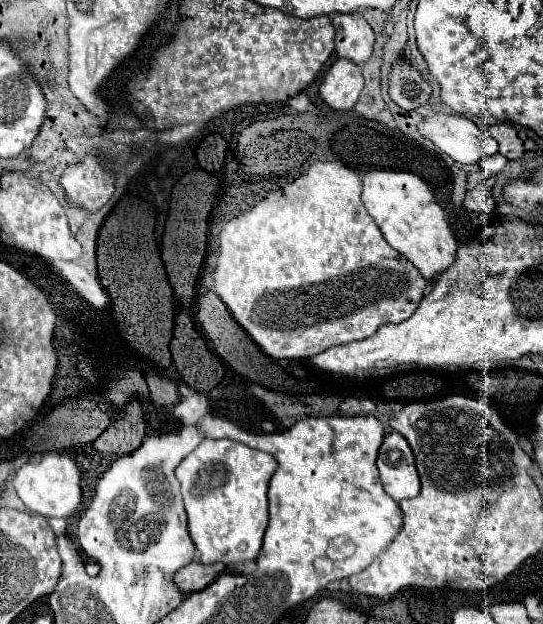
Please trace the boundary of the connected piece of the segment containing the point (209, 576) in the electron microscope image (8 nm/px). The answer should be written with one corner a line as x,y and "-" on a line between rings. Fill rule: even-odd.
193,561
191,565
185,565
181,571
175,573
173,581
177,585
177,589
181,589
181,593
189,595
195,591
201,591
209,585
209,581
213,581
219,573
225,571
225,565
201,565
197,561

